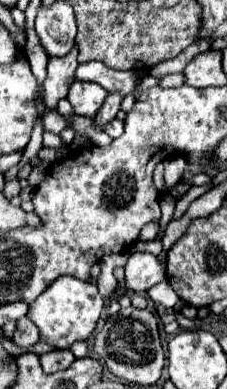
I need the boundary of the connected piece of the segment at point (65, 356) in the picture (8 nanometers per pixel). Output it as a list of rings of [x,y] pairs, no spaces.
[[[49,351],[41,355],[41,367],[45,373],[57,373],[61,369],[67,369],[75,361],[71,351]]]

